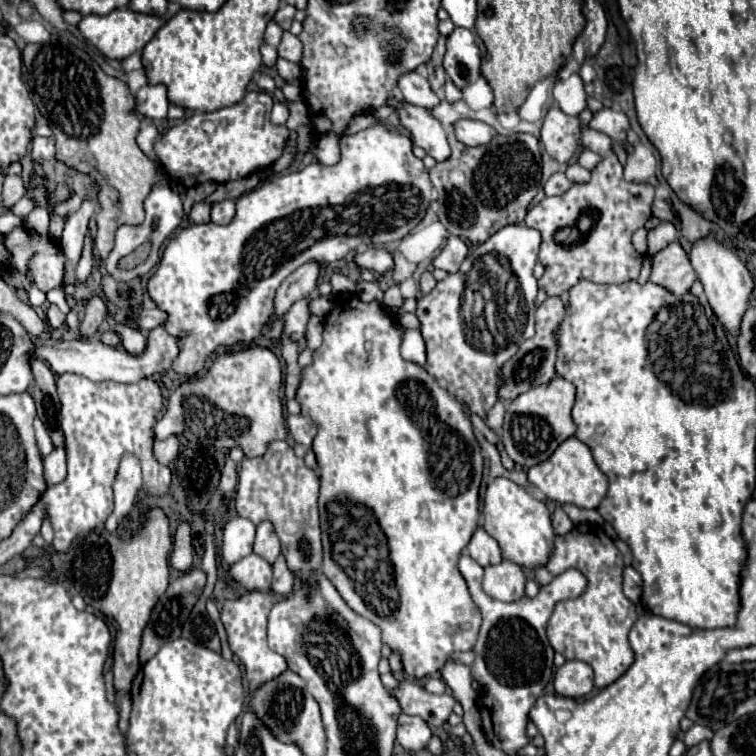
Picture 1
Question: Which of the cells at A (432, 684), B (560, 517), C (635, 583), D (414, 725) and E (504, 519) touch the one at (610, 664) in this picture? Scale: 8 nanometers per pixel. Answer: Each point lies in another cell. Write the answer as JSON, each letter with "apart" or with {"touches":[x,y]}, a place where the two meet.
{"A":"apart","B":{"touches":[565,533]},"C":{"touches":[622,588]},"D":"apart","E":{"touches":[552,551]}}

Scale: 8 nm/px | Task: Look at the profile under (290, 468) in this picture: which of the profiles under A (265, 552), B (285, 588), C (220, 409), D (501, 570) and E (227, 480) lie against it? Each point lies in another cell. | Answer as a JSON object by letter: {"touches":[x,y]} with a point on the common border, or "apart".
{"A":{"touches":[274,531]},"B":{"touches":[289,569]},"C":{"touches":[265,449]},"D":"apart","E":{"touches":[236,482]}}

